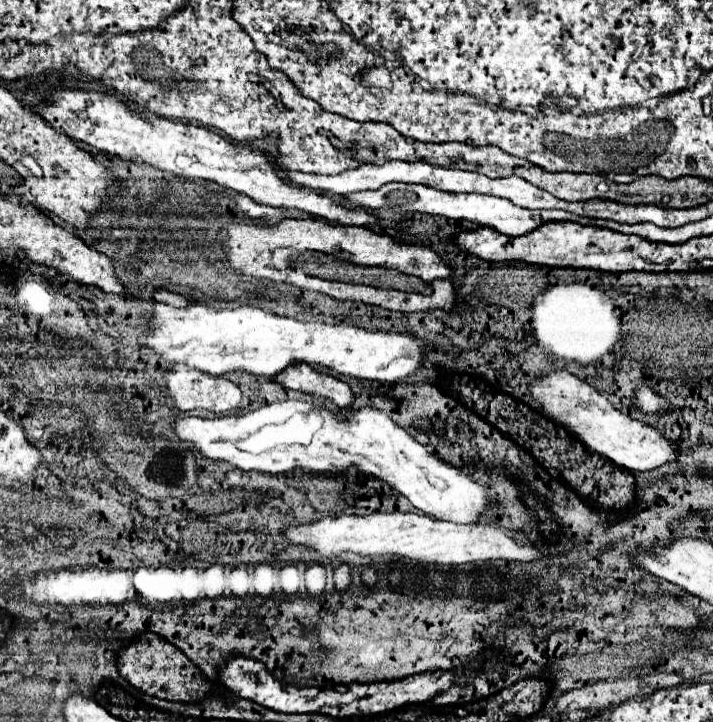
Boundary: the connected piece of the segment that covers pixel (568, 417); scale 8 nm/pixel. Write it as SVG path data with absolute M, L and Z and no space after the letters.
M554 371L546 377L534 379L530 393L538 407L548 411L556 419L556 423L570 429L590 451L610 459L618 467L644 473L678 459L678 445L674 441L666 439L652 425L632 419L628 413L622 413L594 387L580 381L568 371Z

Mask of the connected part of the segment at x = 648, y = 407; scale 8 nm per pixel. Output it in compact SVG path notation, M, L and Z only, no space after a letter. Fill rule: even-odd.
M642 385L636 389L636 407L648 415L660 415L668 407L668 403L664 397L656 395L652 389Z

